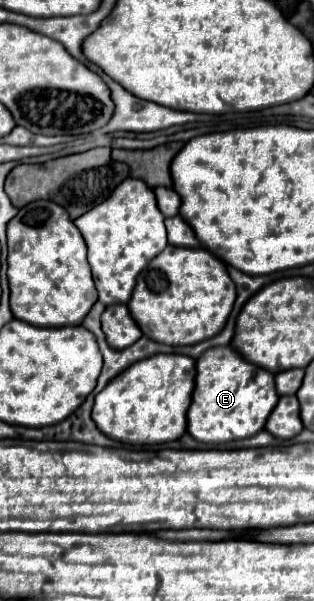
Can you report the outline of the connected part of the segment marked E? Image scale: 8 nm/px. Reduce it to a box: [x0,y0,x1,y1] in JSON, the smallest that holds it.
[188,346,278,444]

